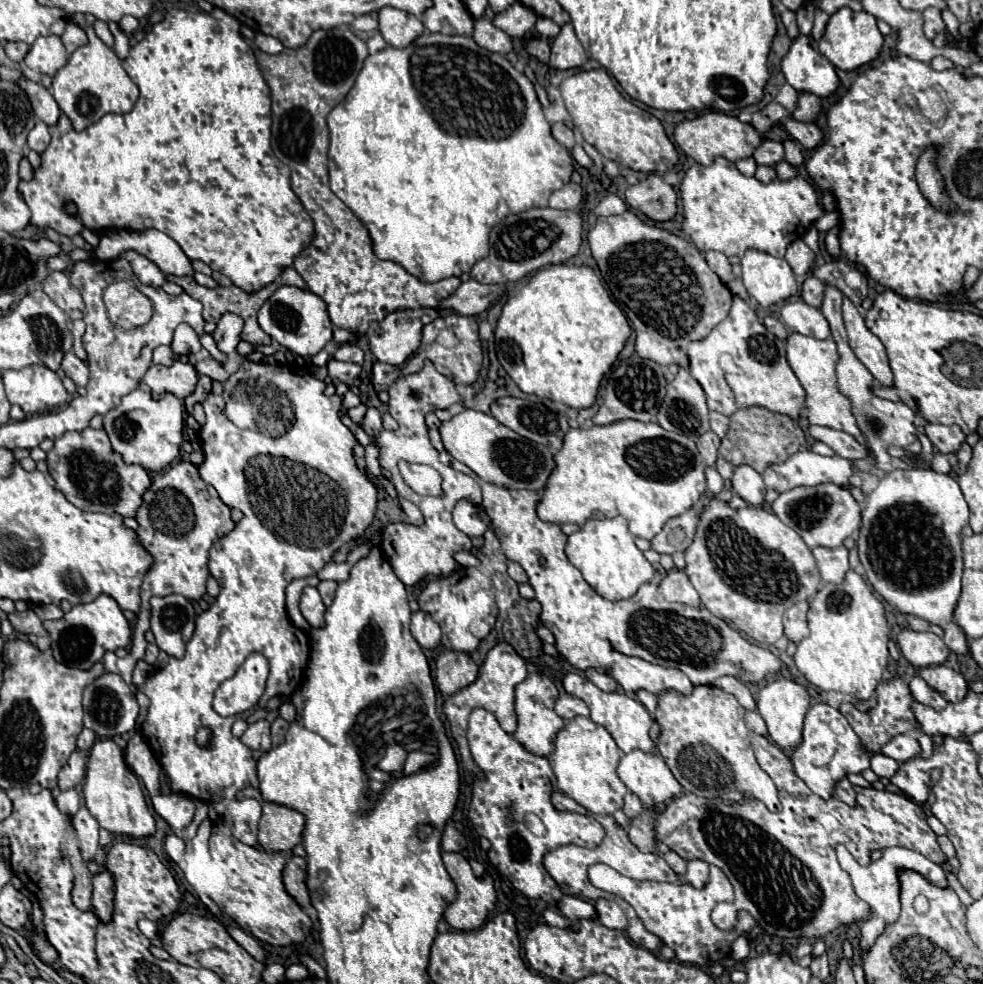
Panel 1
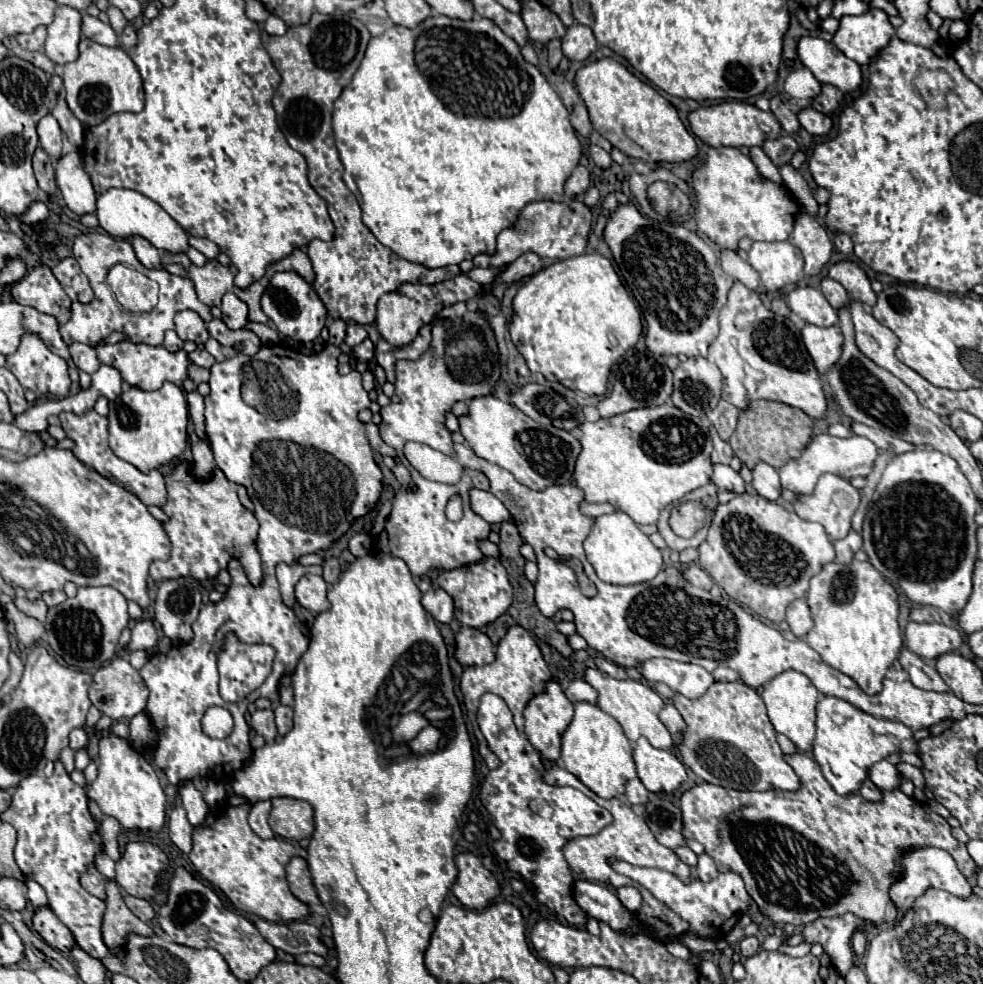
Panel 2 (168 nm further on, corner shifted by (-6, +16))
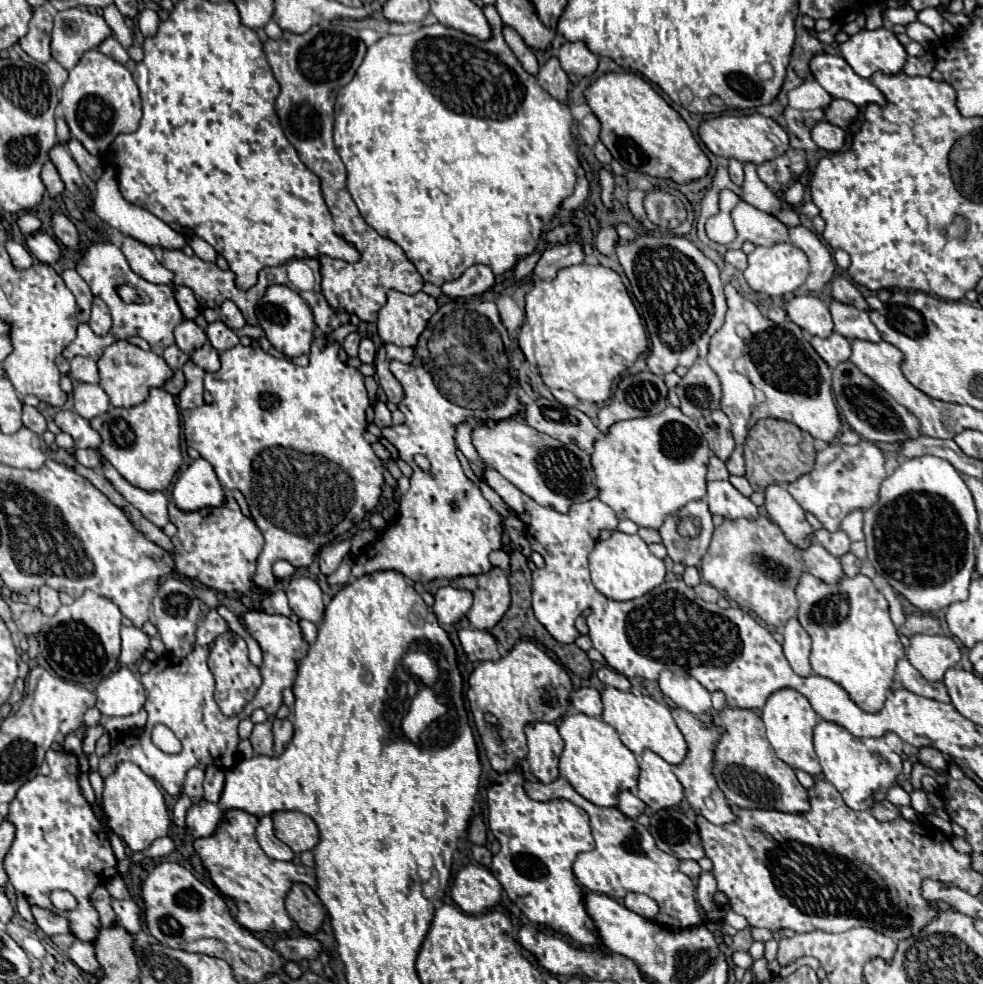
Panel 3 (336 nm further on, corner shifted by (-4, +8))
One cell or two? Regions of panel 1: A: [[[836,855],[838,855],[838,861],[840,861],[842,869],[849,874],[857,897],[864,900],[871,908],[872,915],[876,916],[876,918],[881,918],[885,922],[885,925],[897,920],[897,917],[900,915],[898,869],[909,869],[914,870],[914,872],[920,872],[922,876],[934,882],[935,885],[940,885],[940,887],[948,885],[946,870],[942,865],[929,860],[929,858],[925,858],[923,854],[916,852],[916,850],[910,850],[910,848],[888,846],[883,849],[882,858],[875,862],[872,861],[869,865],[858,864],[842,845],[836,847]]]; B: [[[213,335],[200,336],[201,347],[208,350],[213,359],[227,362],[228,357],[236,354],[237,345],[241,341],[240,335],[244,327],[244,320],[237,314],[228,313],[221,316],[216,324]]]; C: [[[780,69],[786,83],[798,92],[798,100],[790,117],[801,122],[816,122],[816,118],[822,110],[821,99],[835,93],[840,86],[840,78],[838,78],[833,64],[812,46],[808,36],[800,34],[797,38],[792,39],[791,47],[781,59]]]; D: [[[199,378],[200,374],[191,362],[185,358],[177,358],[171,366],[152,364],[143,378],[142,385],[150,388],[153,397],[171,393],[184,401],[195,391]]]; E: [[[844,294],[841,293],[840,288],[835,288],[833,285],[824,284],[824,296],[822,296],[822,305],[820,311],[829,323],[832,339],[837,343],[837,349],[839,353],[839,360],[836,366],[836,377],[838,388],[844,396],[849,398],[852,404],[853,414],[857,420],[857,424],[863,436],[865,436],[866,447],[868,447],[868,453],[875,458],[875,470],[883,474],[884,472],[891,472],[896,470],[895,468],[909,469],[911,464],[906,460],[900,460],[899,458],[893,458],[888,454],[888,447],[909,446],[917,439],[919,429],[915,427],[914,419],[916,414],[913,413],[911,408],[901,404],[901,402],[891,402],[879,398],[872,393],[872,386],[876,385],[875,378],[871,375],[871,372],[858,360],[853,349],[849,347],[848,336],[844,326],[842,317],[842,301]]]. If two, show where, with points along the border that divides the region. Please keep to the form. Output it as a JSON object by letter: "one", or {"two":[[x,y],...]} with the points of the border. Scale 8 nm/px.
{"A":"one","B":{"two":[[212,335],[216,347],[228,356]]},"C":{"two":[[798,93],[800,91],[810,91],[822,98]]},"D":"one","E":"one"}

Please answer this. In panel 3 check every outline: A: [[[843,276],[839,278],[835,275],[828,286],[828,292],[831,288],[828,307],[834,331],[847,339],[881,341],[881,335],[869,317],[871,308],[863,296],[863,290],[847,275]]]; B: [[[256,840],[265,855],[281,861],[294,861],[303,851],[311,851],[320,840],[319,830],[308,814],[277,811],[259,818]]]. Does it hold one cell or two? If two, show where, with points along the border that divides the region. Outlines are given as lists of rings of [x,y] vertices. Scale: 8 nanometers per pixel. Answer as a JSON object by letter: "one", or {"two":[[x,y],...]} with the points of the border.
{"A":{"two":[[830,298],[850,303],[868,313]]},"B":{"two":[[270,816],[274,835],[297,855]]}}

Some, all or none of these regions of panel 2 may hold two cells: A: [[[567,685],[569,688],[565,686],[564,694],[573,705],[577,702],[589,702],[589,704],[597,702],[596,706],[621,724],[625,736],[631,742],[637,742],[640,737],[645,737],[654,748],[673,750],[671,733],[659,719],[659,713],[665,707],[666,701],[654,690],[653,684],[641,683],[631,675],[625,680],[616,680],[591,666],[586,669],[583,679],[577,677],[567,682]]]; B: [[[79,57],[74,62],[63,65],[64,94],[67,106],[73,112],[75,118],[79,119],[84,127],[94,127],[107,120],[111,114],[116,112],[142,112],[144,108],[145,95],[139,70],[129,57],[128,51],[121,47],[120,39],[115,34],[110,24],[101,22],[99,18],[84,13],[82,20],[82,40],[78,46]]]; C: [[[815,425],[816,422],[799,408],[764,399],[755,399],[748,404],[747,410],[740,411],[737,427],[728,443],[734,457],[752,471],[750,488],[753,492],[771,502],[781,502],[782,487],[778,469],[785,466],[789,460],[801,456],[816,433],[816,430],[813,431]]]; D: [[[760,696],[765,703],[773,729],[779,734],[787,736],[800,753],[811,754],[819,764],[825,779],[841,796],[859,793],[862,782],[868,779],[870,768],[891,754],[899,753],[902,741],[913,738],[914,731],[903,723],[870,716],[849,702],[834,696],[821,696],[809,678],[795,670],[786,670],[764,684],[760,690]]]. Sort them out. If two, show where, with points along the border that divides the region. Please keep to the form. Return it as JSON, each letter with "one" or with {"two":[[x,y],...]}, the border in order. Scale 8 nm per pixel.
{"A":{"two":[[584,678],[597,692],[597,701]]},"B":{"two":[[82,37],[92,39],[102,45],[120,46]]},"C":{"two":[[777,469],[768,463],[760,461],[752,471]]},"D":{"two":[[821,696],[815,704],[815,737],[811,753]]}}

